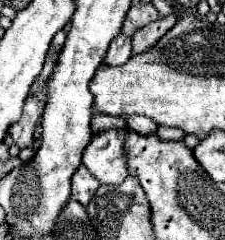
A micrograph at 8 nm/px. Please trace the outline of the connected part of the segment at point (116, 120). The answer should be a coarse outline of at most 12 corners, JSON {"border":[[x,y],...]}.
{"border":[[93,114],[93,134],[109,128],[127,128],[123,116]]}

